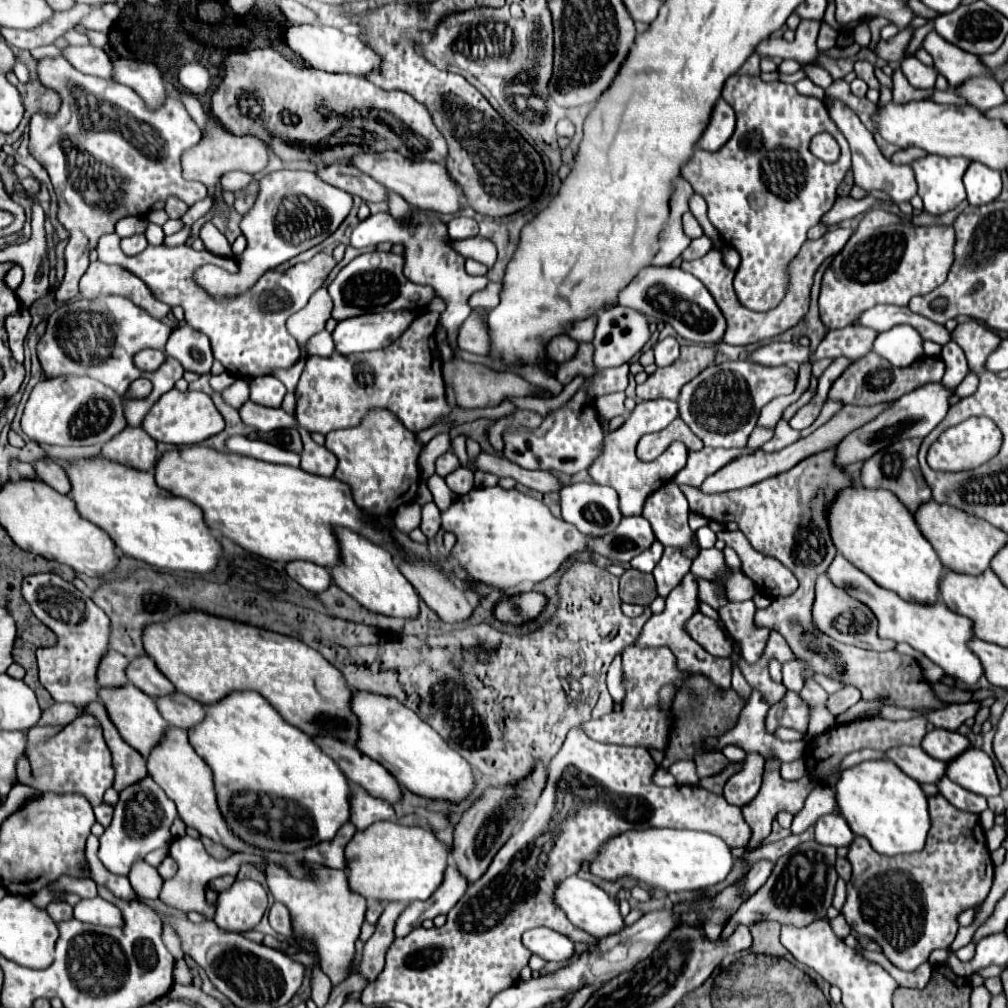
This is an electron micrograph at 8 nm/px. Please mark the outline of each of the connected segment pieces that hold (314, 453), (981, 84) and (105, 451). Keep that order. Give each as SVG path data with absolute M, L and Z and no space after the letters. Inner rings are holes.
M301 426L296 428L301 435L303 441L302 451L302 469L306 473L314 473L314 475L322 475L322 477L332 477L336 471L336 455L330 453L326 447L318 445L312 441L310 431L306 431Z
M970 77L956 89L956 95L978 111L988 111L1006 101L1002 87L992 77Z
M126 427L110 439L100 453L110 461L118 461L140 471L152 471L158 461L156 441L142 427Z

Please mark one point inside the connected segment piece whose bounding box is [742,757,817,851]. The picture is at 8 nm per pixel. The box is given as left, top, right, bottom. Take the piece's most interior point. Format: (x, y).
(776, 794)

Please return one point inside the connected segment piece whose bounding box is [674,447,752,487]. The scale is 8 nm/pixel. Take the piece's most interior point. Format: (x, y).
(701, 464)

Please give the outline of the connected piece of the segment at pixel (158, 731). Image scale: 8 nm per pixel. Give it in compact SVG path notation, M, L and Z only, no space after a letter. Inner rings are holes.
M126 683L122 687L110 687L110 689L98 689L98 699L104 703L110 721L114 723L114 727L118 729L120 737L132 745L134 749L138 749L144 757L146 753L150 753L150 747L160 739L160 735L164 733L164 729L168 727L168 723L160 717L156 703L152 697L148 697L146 693L142 693L140 689L136 689L134 685Z

